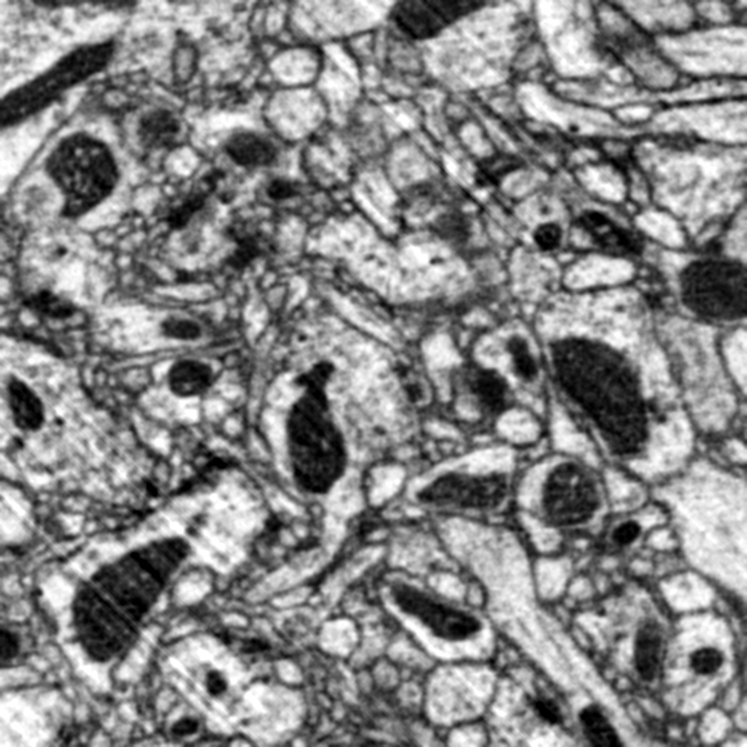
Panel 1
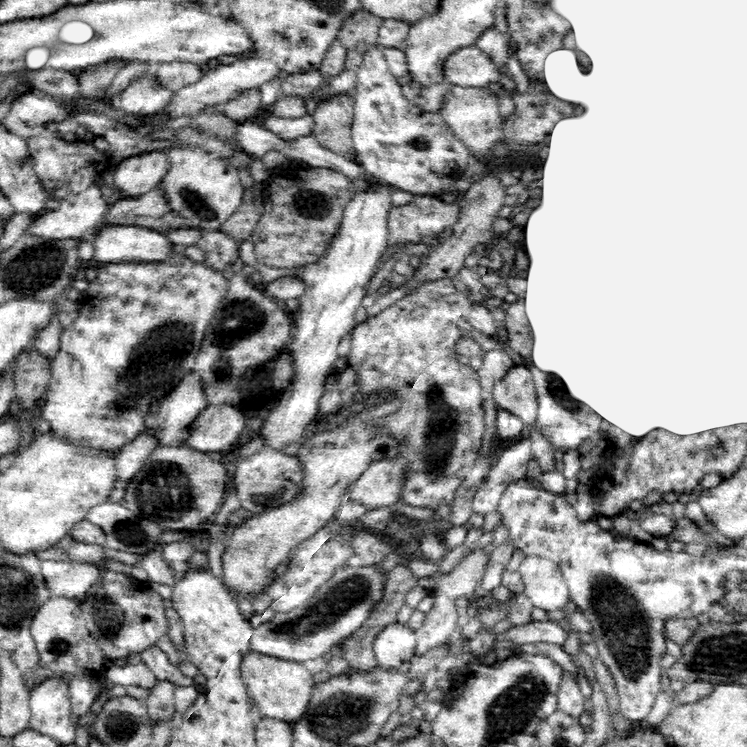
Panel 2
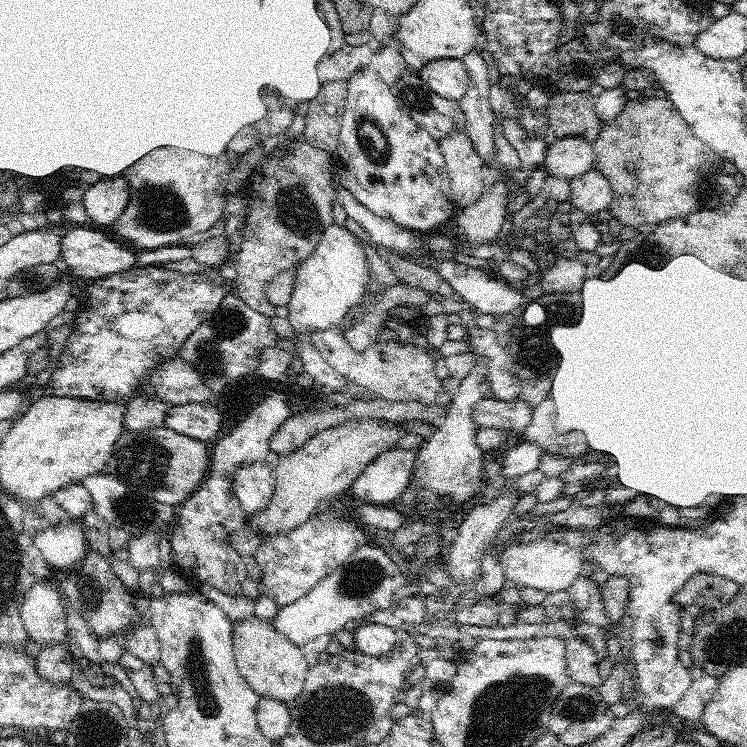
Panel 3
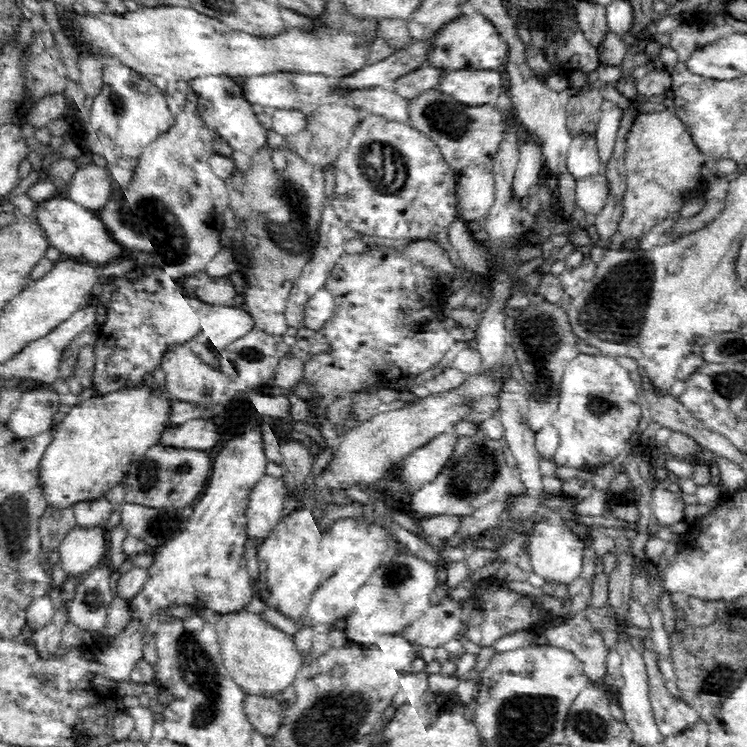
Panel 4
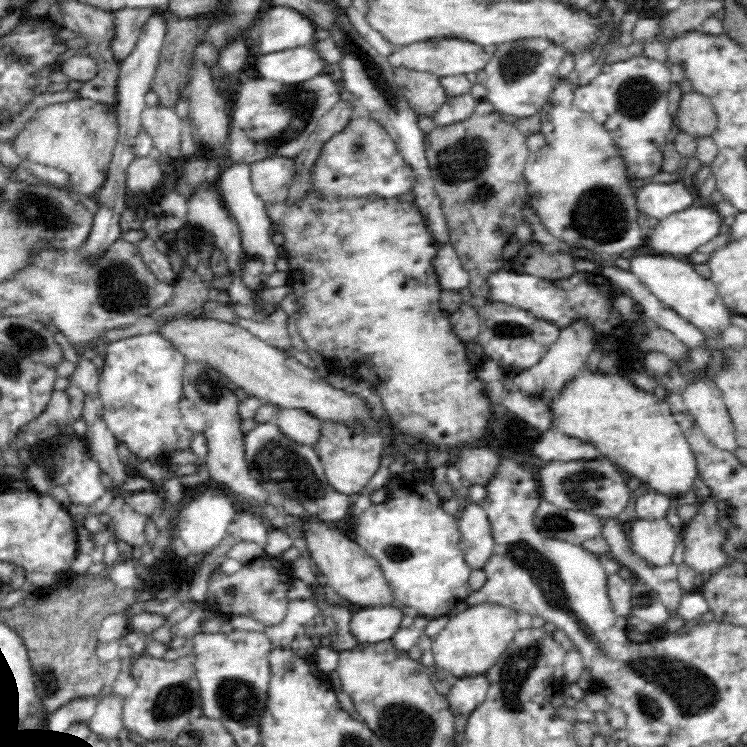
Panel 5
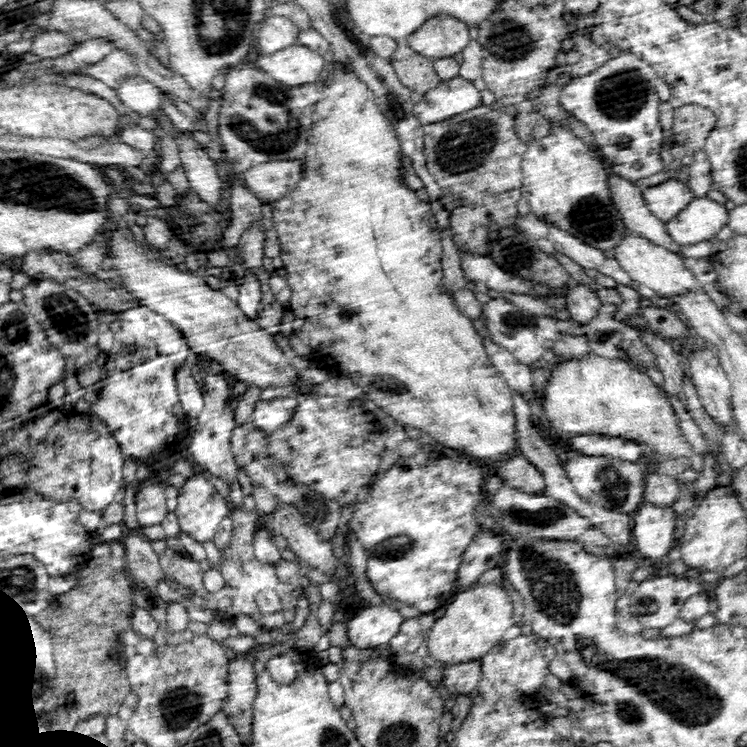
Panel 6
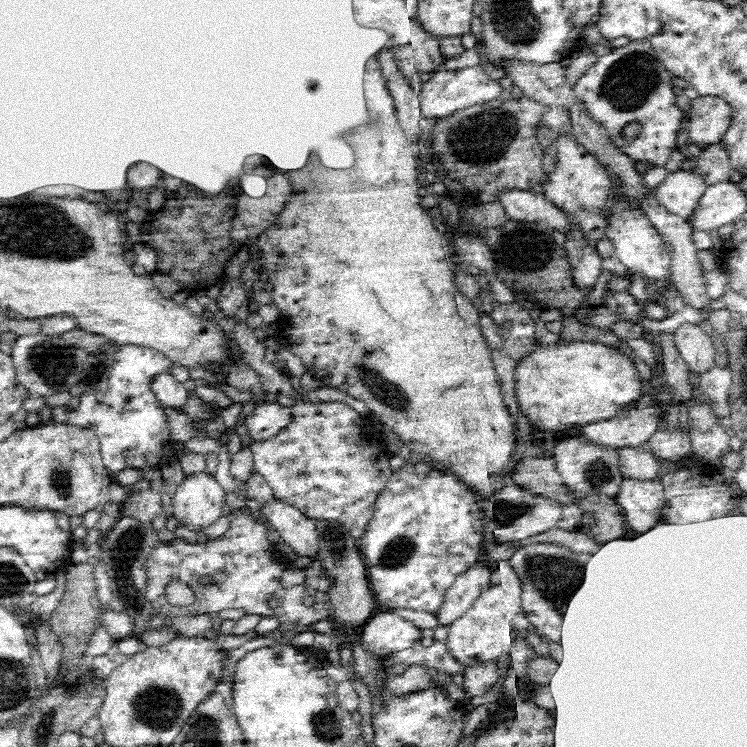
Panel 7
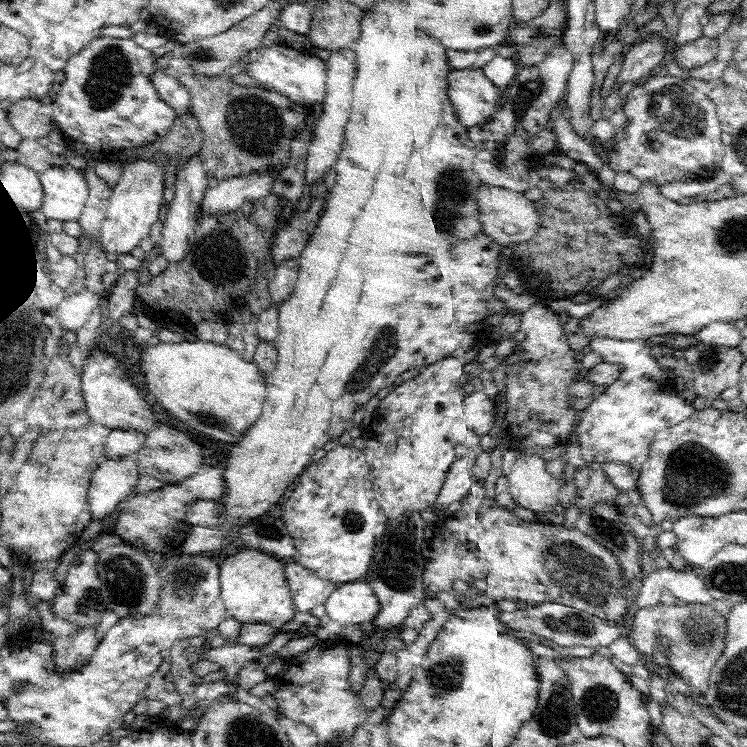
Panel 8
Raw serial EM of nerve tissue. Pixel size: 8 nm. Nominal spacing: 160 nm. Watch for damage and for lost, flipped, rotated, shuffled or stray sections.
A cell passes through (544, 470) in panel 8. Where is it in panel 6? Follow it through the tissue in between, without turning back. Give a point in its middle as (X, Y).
(199, 509)

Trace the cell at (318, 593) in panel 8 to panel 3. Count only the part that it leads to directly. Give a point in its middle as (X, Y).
(253, 486)

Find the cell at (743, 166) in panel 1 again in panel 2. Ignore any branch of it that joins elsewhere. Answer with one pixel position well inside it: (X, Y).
(70, 168)

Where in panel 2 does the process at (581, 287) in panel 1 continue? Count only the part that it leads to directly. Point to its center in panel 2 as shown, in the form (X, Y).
(120, 243)

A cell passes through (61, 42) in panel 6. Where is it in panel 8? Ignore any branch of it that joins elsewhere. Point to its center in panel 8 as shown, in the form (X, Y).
(698, 53)

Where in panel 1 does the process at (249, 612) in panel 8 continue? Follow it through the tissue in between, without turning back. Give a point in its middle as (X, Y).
(457, 693)

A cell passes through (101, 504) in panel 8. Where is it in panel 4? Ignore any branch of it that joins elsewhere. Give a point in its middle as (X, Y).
(81, 549)

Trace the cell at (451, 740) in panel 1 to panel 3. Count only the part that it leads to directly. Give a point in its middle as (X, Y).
(272, 714)

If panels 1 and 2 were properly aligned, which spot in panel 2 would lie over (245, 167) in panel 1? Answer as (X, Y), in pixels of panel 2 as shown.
(516, 158)

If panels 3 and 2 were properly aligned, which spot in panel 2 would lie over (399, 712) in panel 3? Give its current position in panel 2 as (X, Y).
(409, 715)

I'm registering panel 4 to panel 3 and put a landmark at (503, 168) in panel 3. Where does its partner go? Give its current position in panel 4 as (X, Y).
(515, 172)

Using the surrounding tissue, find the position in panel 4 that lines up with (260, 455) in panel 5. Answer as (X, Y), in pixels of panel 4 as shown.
(495, 465)

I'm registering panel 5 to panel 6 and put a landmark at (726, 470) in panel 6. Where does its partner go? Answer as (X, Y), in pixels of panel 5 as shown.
(712, 471)

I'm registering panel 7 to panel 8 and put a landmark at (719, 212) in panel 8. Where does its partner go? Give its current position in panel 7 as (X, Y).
(51, 212)

